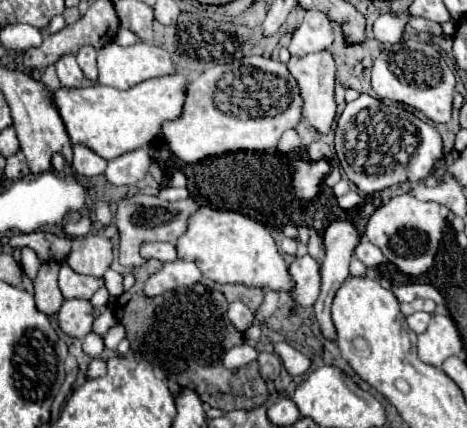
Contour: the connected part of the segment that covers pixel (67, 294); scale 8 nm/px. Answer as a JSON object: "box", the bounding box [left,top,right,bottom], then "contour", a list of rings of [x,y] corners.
{"box":[58,263,104,299],"contour":[[[62,263],[58,285],[60,285],[60,291],[62,291],[64,299],[74,299],[74,297],[90,299],[96,293],[96,289],[100,289],[104,285],[104,279],[80,275],[74,269],[70,269],[70,265]]]}

